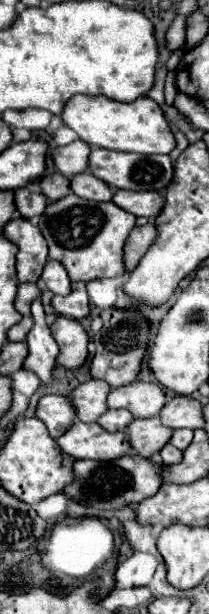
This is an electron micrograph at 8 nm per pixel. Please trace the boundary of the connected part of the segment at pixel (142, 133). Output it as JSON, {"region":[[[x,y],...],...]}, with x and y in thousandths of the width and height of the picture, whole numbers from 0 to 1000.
{"region":[[[354,155],[306,171],[287,191],[306,204],[354,210],[373,223],[411,230],[431,239],[670,249],[670,252],[727,252],[689,246],[823,246],[842,239],[833,220],[785,194],[775,178],[718,158],[660,158],[632,168],[555,168],[498,158],[421,161],[421,155]]]}

